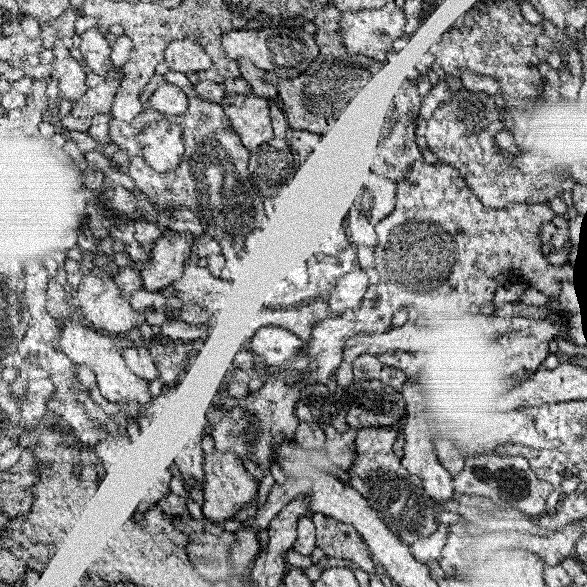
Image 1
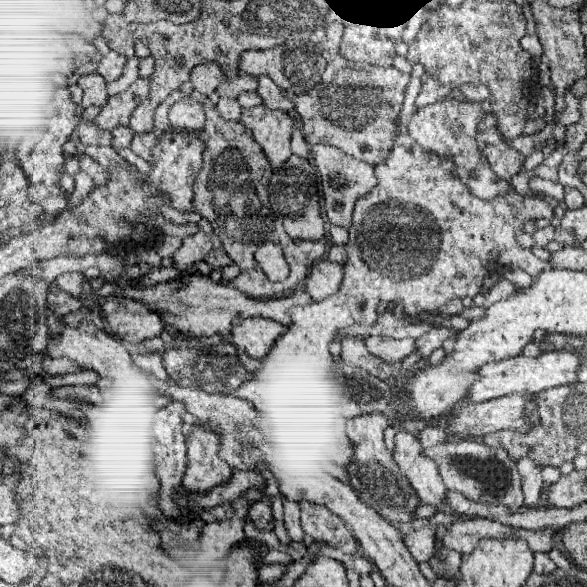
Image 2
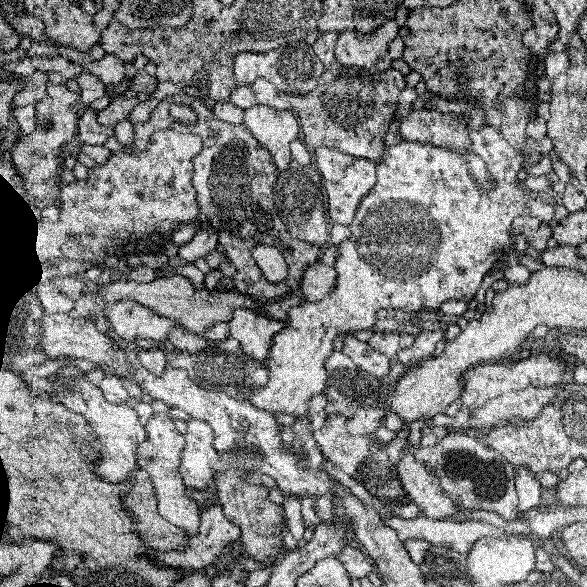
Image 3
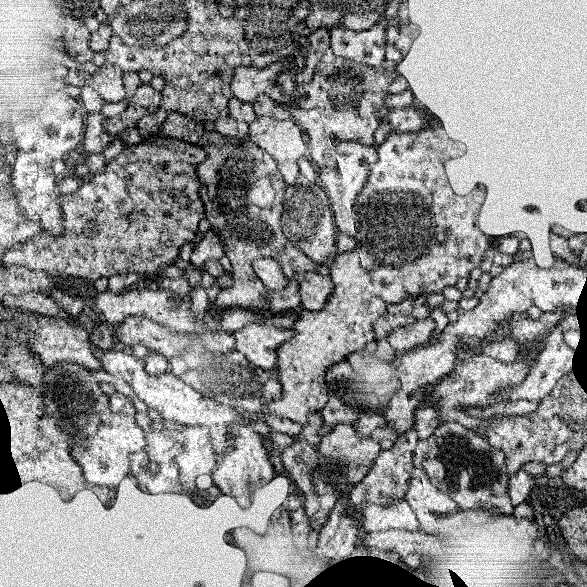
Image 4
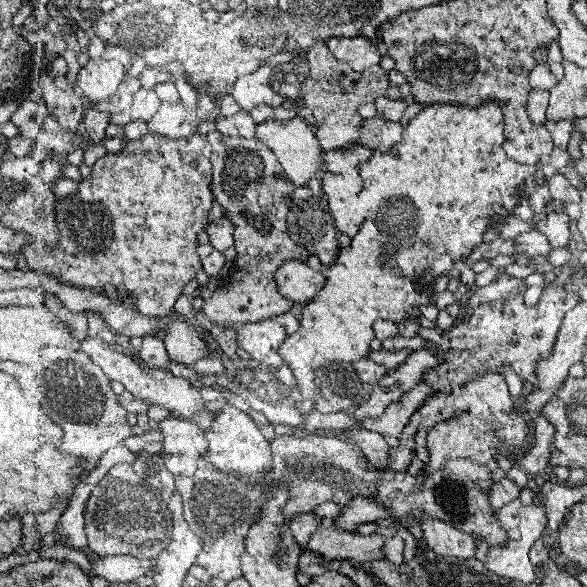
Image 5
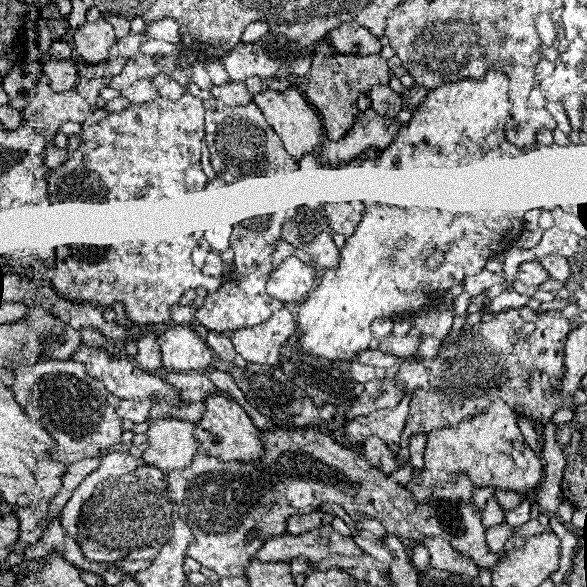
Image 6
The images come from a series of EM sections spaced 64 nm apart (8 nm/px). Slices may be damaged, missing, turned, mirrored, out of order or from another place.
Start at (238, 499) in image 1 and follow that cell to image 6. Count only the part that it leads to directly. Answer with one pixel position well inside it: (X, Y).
(171, 447)

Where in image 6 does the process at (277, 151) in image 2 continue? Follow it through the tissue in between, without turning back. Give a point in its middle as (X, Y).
(288, 112)

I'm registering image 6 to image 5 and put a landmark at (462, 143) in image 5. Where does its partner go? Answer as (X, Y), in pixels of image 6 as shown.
(465, 128)

